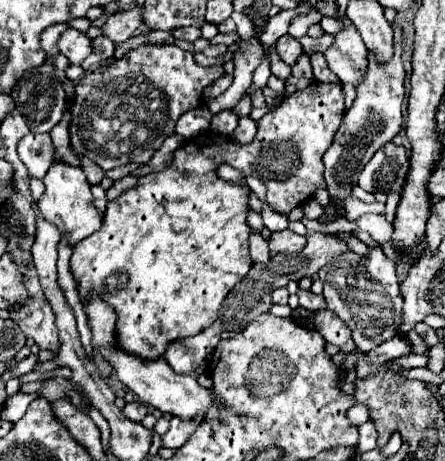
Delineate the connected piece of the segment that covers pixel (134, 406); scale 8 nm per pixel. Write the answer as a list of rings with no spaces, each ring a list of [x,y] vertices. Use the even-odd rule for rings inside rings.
[[[130,402],[130,404],[124,406],[122,412],[124,412],[126,418],[130,418],[134,422],[142,422],[142,418],[148,414],[148,410],[146,410],[146,406],[142,402]]]

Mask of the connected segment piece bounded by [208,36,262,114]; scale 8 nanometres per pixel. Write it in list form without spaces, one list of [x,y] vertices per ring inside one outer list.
[[[256,36],[252,40],[248,40],[248,42],[238,40],[236,44],[240,46],[240,50],[234,54],[234,66],[236,66],[234,68],[234,82],[224,94],[220,94],[216,100],[212,100],[208,104],[212,114],[218,114],[218,112],[228,110],[228,108],[234,108],[238,104],[238,100],[250,88],[252,74],[254,74],[256,66],[262,60],[262,44],[260,44],[260,40]]]

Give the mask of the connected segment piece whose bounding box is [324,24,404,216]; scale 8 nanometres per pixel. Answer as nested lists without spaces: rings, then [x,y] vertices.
[[[392,24],[392,28],[394,28],[394,56],[388,62],[378,62],[376,56],[368,52],[368,68],[364,72],[364,80],[356,86],[356,100],[354,100],[352,108],[348,108],[344,112],[344,118],[342,118],[342,124],[340,124],[336,136],[334,136],[334,142],[328,148],[328,152],[324,154],[324,166],[326,166],[324,178],[326,178],[326,184],[330,186],[330,194],[336,198],[334,206],[324,208],[328,216],[334,214],[336,208],[342,206],[340,198],[346,198],[346,196],[352,194],[352,186],[358,182],[360,172],[364,170],[368,160],[376,154],[376,150],[382,148],[386,142],[390,142],[402,128],[402,100],[404,100],[404,68],[402,68],[402,62],[400,62],[402,30],[396,24]]]

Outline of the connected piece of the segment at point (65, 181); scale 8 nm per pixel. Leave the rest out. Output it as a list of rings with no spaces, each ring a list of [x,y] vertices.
[[[52,164],[48,168],[48,174],[44,176],[44,184],[46,184],[46,190],[40,196],[40,200],[36,202],[36,206],[46,222],[54,224],[62,236],[64,234],[68,236],[70,246],[74,246],[76,242],[80,242],[82,238],[90,236],[92,232],[96,232],[100,228],[102,218],[92,202],[90,184],[88,184],[82,168],[74,168],[68,164]]]

